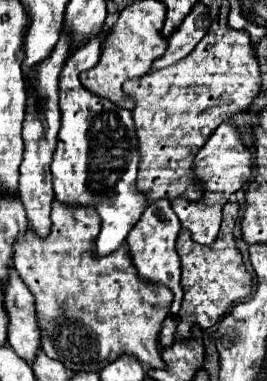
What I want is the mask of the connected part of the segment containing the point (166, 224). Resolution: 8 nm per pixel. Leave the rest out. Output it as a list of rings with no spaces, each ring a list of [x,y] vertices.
[[[159,199],[157,203],[149,203],[147,205],[143,217],[139,219],[139,223],[131,229],[131,233],[127,237],[127,245],[131,249],[133,265],[137,267],[139,277],[145,279],[145,281],[161,283],[161,285],[169,287],[175,293],[171,311],[169,311],[167,319],[163,321],[163,327],[159,331],[159,345],[161,347],[171,347],[173,345],[175,329],[177,329],[177,323],[179,323],[179,307],[181,307],[181,299],[183,299],[181,263],[179,263],[179,255],[175,251],[175,241],[177,241],[179,231],[181,231],[181,223],[179,223],[179,217],[175,215],[175,211],[171,209],[171,201]]]

